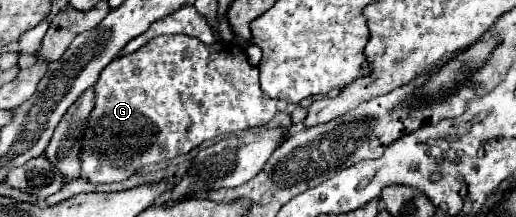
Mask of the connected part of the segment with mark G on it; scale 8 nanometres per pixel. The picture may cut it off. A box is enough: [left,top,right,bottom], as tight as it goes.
[80,34,278,184]

